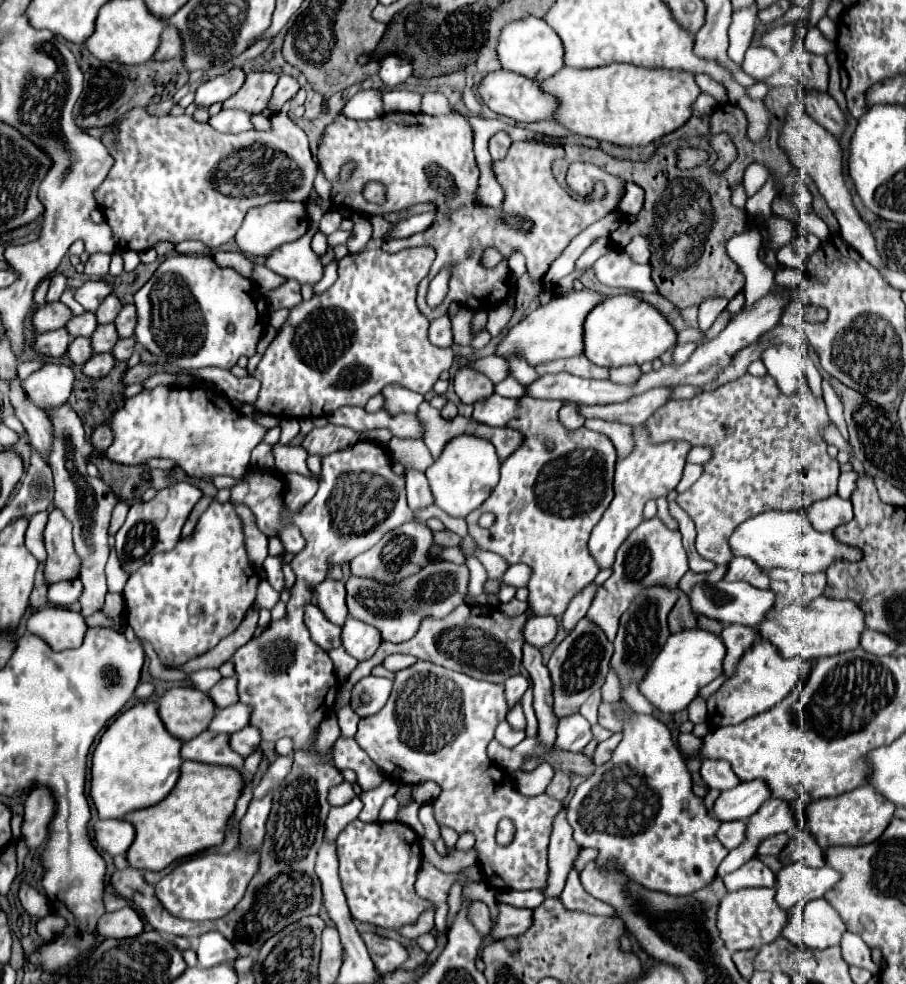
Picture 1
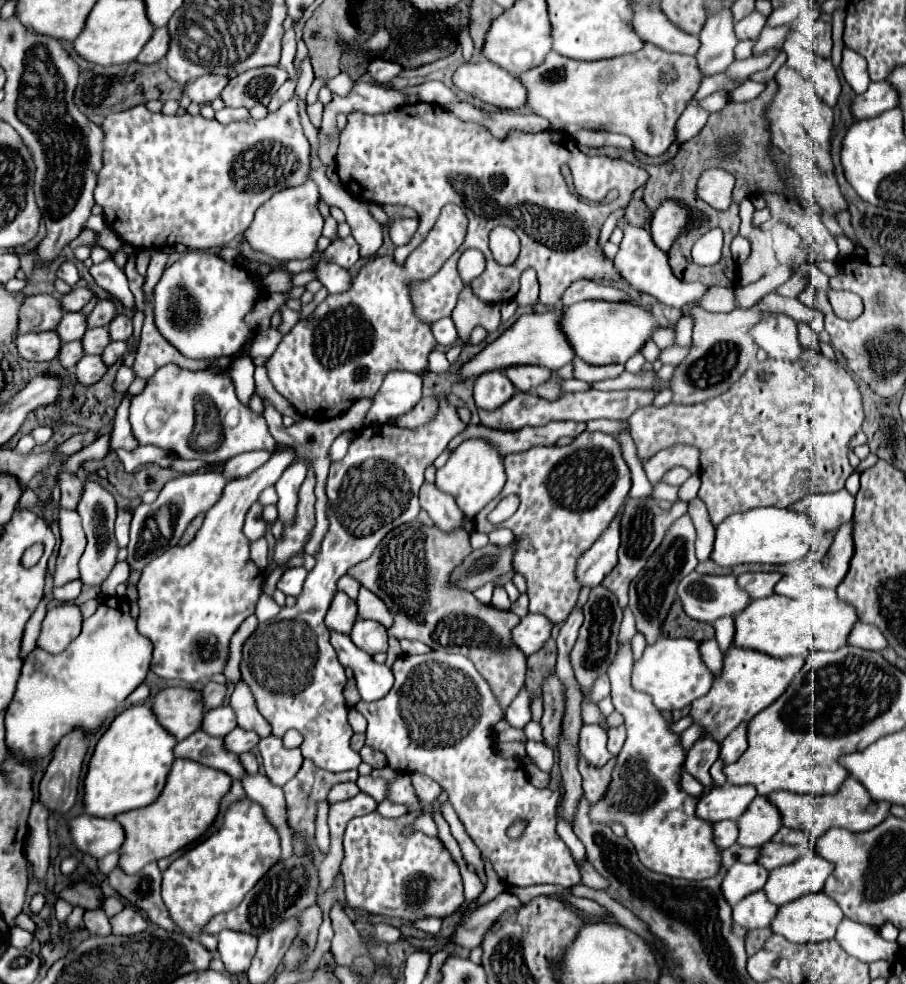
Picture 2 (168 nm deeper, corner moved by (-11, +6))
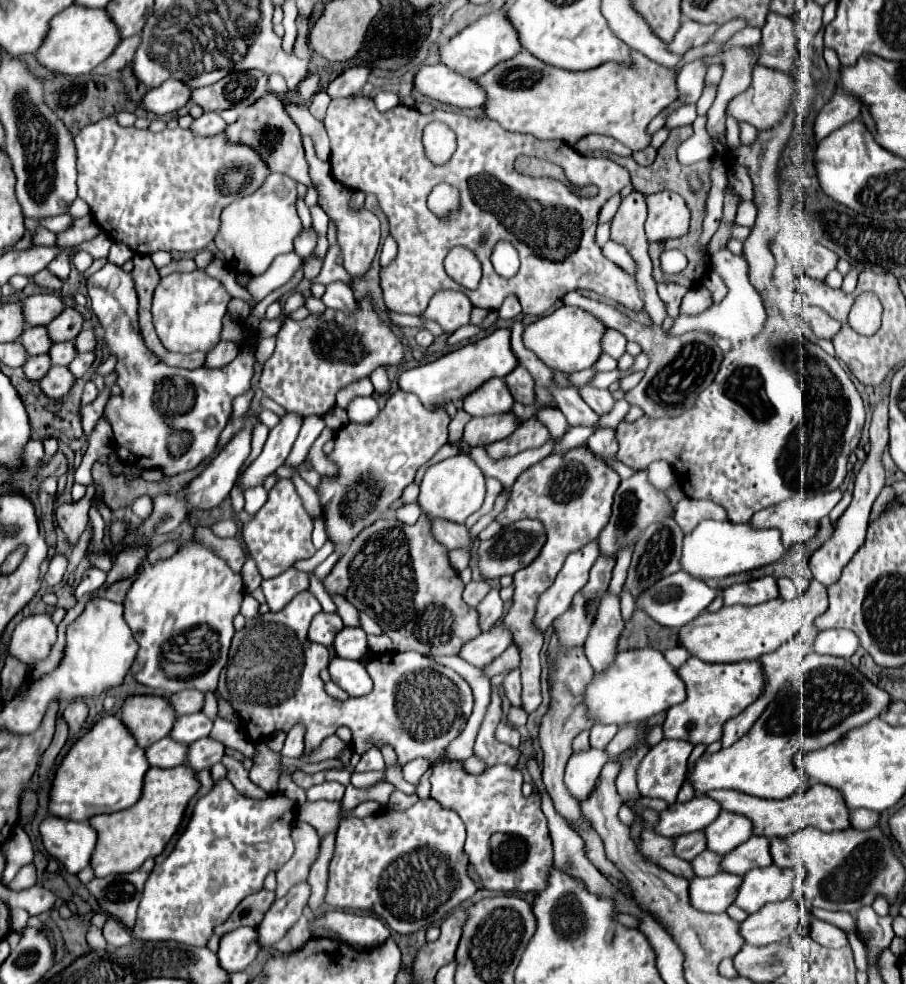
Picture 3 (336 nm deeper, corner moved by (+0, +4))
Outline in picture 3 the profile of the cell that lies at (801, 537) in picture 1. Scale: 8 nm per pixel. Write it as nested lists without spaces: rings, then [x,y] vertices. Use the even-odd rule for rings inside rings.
[[[705,519],[701,521],[691,535],[683,539],[683,571],[697,579],[719,579],[741,571],[759,569],[771,563],[777,563],[785,555],[785,545],[781,543],[781,533],[777,529],[759,529],[749,527],[749,523],[731,523]]]

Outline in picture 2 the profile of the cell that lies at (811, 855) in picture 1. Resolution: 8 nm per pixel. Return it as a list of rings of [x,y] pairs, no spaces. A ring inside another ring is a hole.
[[[768,841],[760,847],[760,857],[756,859],[756,863],[760,863],[762,867],[766,867],[770,871],[770,869],[776,869],[776,867],[786,865],[792,859],[796,859],[800,855],[800,851],[802,851],[802,847],[790,847],[790,845],[780,845],[780,843]]]

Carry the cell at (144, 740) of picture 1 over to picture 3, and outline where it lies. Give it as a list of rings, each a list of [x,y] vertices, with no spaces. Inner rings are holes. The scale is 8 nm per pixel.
[[[105,715],[67,751],[55,773],[49,811],[63,819],[89,821],[93,815],[127,809],[139,801],[147,769],[145,749],[137,747],[137,739],[133,739],[133,733],[121,723],[121,717]]]

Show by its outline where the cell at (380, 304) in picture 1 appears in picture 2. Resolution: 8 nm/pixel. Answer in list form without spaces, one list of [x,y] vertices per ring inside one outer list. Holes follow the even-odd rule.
[[[446,205],[434,229],[428,233],[424,243],[412,251],[406,265],[398,265],[388,255],[368,259],[368,263],[364,263],[360,273],[354,277],[352,289],[348,293],[328,295],[308,319],[298,321],[284,335],[278,349],[266,363],[268,377],[276,387],[276,391],[282,397],[286,397],[300,415],[316,421],[328,421],[348,411],[354,401],[362,397],[374,397],[388,371],[404,369],[418,375],[426,371],[428,355],[436,347],[436,339],[432,337],[430,325],[414,317],[414,309],[408,297],[408,281],[424,279],[436,273],[436,269],[440,269],[440,265],[462,245],[466,227],[468,219],[462,213],[462,209],[458,205]]]

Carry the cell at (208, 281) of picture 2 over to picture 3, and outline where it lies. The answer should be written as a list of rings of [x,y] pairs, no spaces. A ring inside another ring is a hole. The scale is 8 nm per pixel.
[[[195,269],[191,273],[171,273],[163,277],[153,295],[153,325],[155,331],[167,351],[173,353],[209,353],[221,341],[223,317],[227,313],[227,305],[231,295],[223,287],[221,281],[209,277],[205,271]]]

